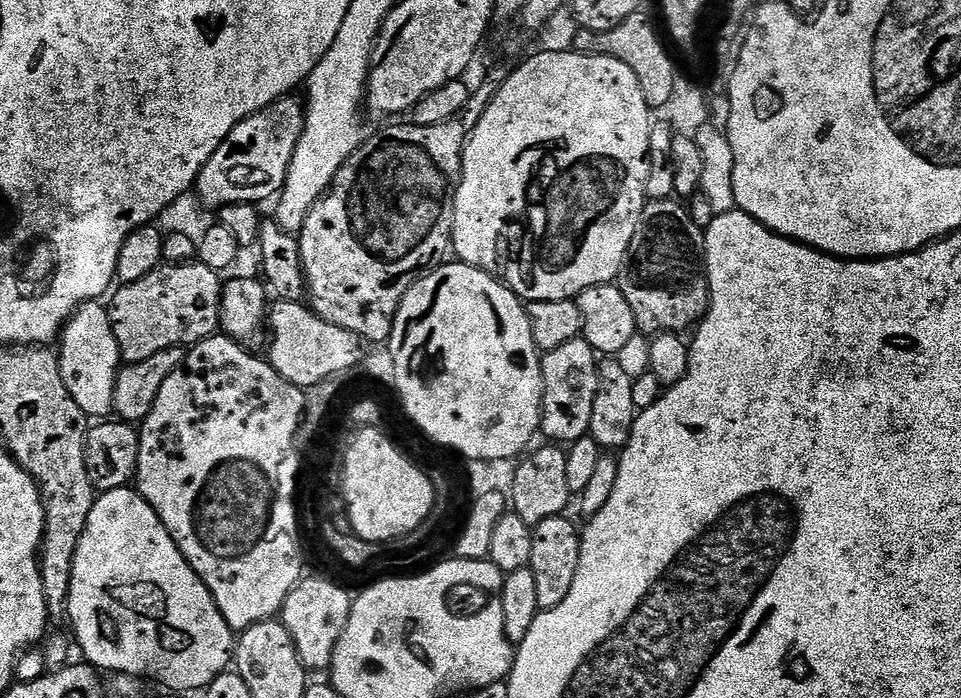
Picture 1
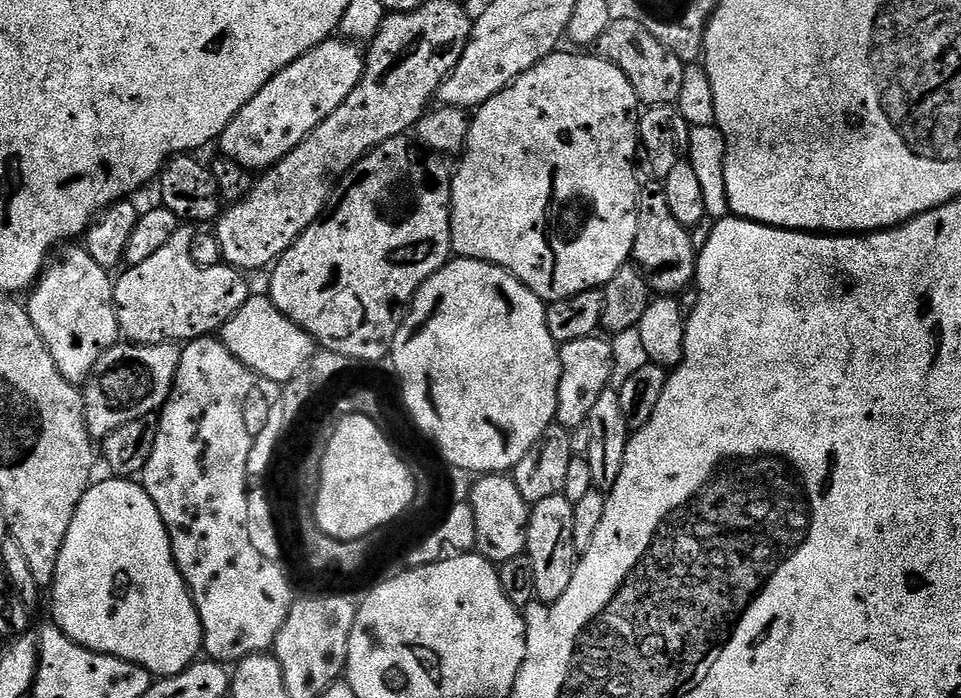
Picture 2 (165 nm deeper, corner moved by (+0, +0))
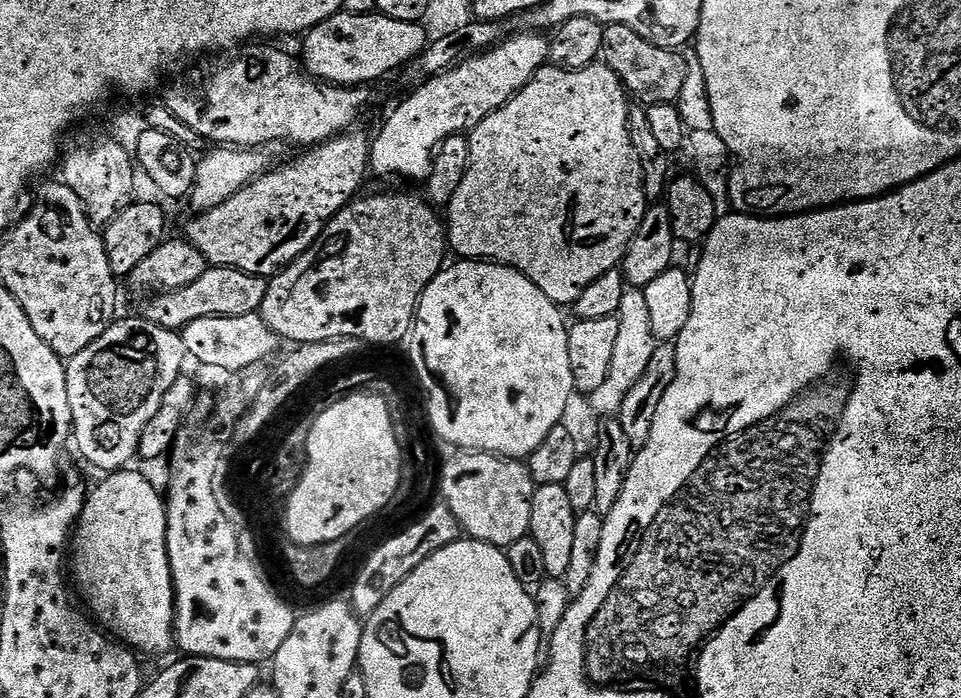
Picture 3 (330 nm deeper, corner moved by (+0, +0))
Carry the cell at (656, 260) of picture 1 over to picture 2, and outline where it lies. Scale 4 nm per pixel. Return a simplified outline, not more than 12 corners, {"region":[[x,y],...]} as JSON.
{"region":[[662,190],[639,193],[632,260],[675,297],[695,281],[692,233]]}

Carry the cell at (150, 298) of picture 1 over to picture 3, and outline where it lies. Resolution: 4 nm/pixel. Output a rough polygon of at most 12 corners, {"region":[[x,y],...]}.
{"region":[[212,266],[157,295],[146,319],[179,330],[198,318],[259,312],[268,280]]}

